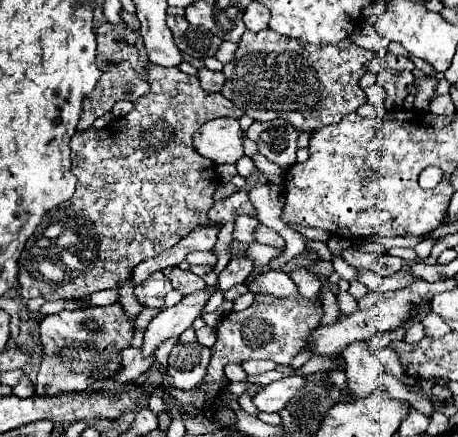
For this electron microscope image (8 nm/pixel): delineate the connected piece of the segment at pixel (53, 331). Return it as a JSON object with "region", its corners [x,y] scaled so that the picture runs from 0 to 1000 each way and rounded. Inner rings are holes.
{"region":[[[260,693],[103,721],[85,739],[85,762],[94,789],[94,831],[85,840],[81,872],[76,872],[81,904],[181,895],[203,872],[238,867],[255,858],[264,844],[260,803],[282,794],[290,771],[286,735],[269,716],[269,703]]]}

